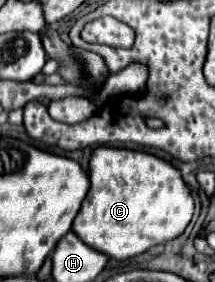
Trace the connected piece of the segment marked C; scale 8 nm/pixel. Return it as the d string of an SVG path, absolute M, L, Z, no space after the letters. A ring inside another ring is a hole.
M99 147L89 163L91 189L73 221L73 231L87 245L113 259L129 259L153 245L177 239L195 209L193 195L181 171L157 155L133 149Z

